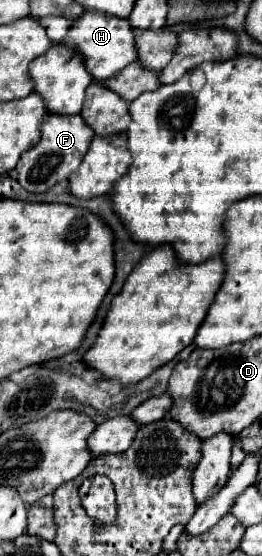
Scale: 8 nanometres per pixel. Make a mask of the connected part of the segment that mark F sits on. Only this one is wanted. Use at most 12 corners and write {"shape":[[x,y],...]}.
{"shape":[[48,115],[16,165],[30,193],[80,167],[94,131],[80,115]]}

